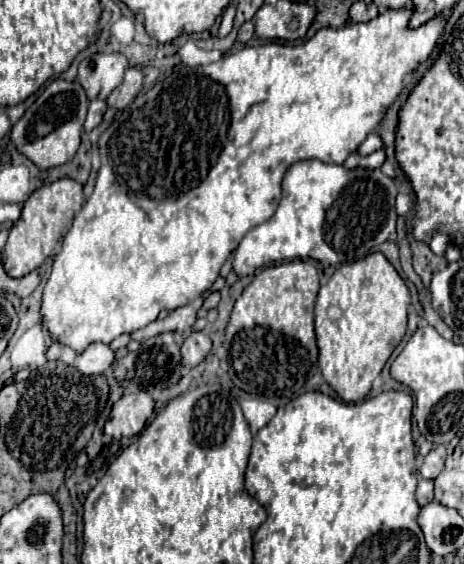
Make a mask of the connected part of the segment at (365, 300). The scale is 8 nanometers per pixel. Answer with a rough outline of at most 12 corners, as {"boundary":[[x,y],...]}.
{"boundary":[[384,254],[342,264],[314,306],[318,366],[360,402],[406,332]]}

